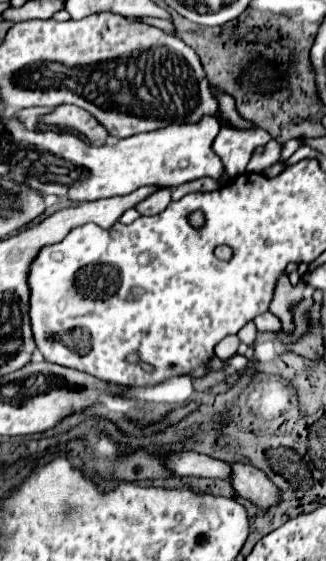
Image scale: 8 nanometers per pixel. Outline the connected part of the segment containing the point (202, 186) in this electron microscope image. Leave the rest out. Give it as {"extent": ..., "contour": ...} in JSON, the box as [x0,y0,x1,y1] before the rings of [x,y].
{"extent":[171,180,219,200],"contour":[[[195,180],[195,182],[187,182],[187,184],[179,186],[179,188],[173,188],[171,198],[179,200],[179,198],[183,198],[189,192],[207,192],[207,190],[217,190],[217,188],[219,186],[217,186],[215,180]]]}

